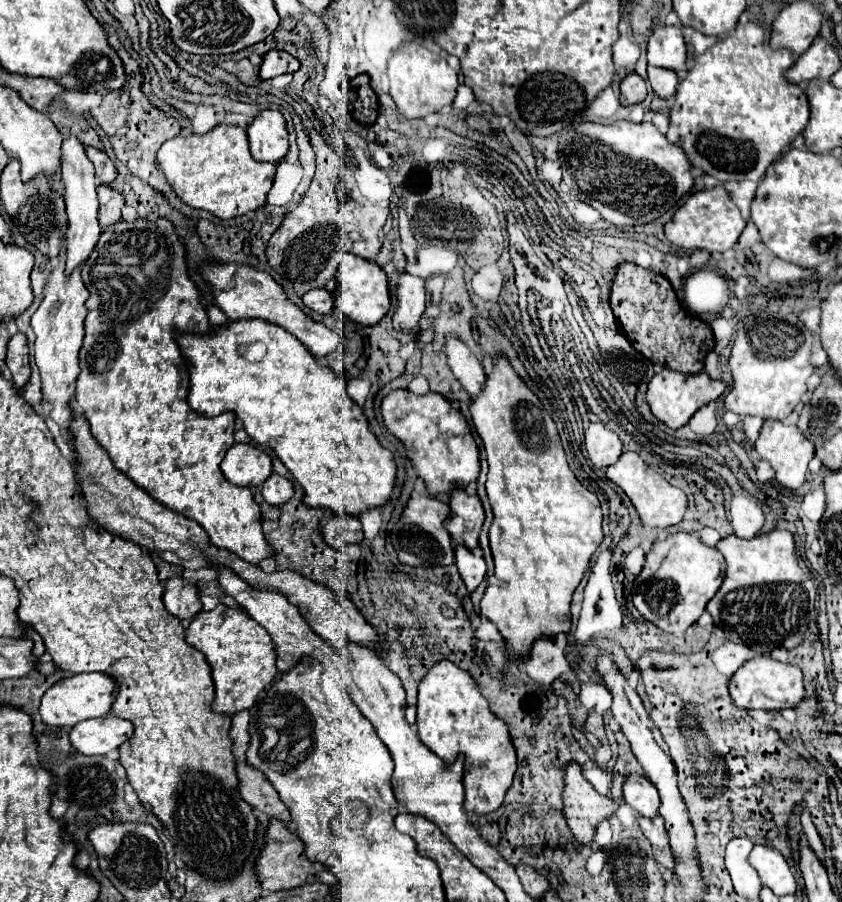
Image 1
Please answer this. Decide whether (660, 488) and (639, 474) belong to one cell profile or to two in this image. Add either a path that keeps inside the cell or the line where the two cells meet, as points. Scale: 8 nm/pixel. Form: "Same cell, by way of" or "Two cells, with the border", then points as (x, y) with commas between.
Same cell, by way of (647, 484)

